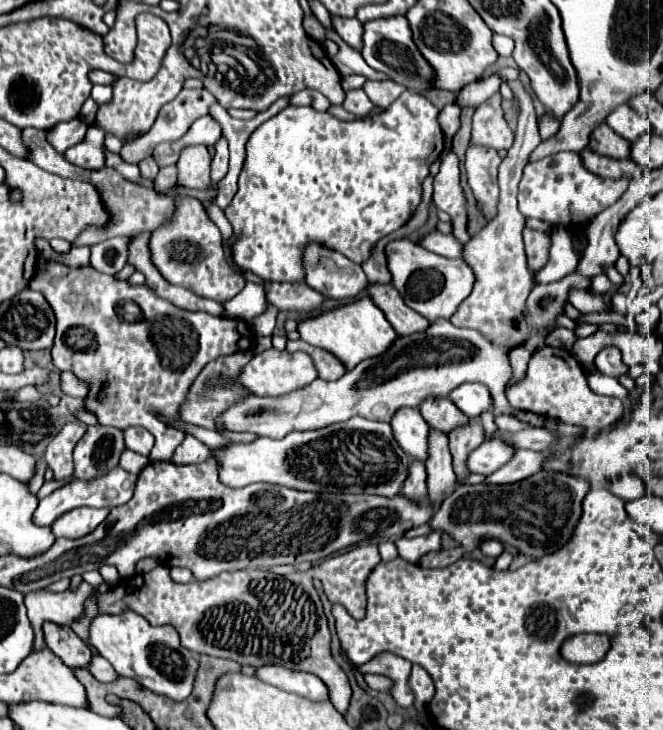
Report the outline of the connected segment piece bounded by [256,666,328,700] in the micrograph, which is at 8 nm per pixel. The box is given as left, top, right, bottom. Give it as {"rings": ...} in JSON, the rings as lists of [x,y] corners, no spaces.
{"rings":[[[262,666],[262,668],[256,668],[256,678],[280,690],[294,692],[310,700],[328,700],[328,690],[324,688],[322,680],[308,672],[288,670],[284,666]]]}

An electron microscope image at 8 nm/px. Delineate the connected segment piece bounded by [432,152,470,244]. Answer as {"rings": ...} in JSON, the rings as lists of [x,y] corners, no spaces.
{"rings":[[[442,153],[440,156],[440,172],[434,176],[434,206],[438,210],[444,210],[450,216],[452,224],[452,236],[466,244],[470,238],[466,232],[466,204],[464,204],[464,192],[460,186],[460,168],[456,154]]]}

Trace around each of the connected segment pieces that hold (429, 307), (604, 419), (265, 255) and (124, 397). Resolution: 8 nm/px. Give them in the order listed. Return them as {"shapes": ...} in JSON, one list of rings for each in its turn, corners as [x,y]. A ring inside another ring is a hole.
{"shapes":[[[[402,238],[388,242],[386,248],[386,260],[388,270],[392,274],[392,286],[400,292],[406,306],[416,310],[418,314],[436,320],[436,318],[450,318],[460,302],[470,294],[474,284],[474,272],[468,270],[468,264],[464,260],[450,260],[444,256],[438,256],[434,252],[428,252],[420,248],[418,244]]],[[[544,346],[532,354],[526,378],[520,384],[510,386],[506,390],[506,398],[514,408],[536,412],[564,424],[582,426],[590,432],[594,432],[596,428],[608,428],[608,424],[614,424],[616,416],[622,416],[624,412],[624,406],[618,398],[600,396],[588,388],[586,372],[584,368],[580,368],[572,352],[552,346]]],[[[406,90],[384,114],[344,122],[314,108],[288,106],[264,122],[246,144],[246,160],[238,180],[238,192],[226,208],[226,218],[238,236],[234,260],[270,282],[304,282],[300,256],[308,242],[320,242],[358,262],[382,236],[398,230],[420,204],[422,180],[444,148],[438,126],[438,108],[424,96]]],[[[48,260],[42,272],[38,272],[30,280],[30,288],[44,294],[56,316],[56,338],[52,346],[54,366],[60,372],[70,370],[90,384],[86,410],[92,412],[100,420],[100,424],[120,430],[128,426],[142,426],[150,430],[156,438],[156,448],[152,448],[150,460],[170,460],[176,446],[184,440],[186,434],[160,422],[158,414],[180,420],[176,418],[176,408],[180,408],[184,392],[188,392],[192,380],[200,374],[204,364],[208,364],[216,356],[236,352],[236,342],[240,340],[238,320],[220,318],[206,312],[182,310],[156,296],[148,286],[134,286],[128,280],[118,280],[114,276],[102,274],[92,266],[76,270],[68,268],[68,272],[64,272],[64,268],[60,268],[60,272],[48,272],[48,268],[52,266],[54,260]],[[130,306],[136,306],[138,312],[132,312]]]]}

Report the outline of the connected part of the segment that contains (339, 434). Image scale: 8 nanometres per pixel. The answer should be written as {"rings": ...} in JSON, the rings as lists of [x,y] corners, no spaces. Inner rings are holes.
{"rings":[[[354,416],[348,422],[332,424],[310,432],[290,432],[282,440],[256,438],[254,442],[228,442],[222,448],[210,450],[210,456],[218,462],[218,478],[230,488],[242,488],[254,482],[278,484],[294,490],[310,492],[348,492],[348,494],[380,494],[396,496],[408,476],[408,454],[396,444],[388,422],[372,422],[362,416]]]}

